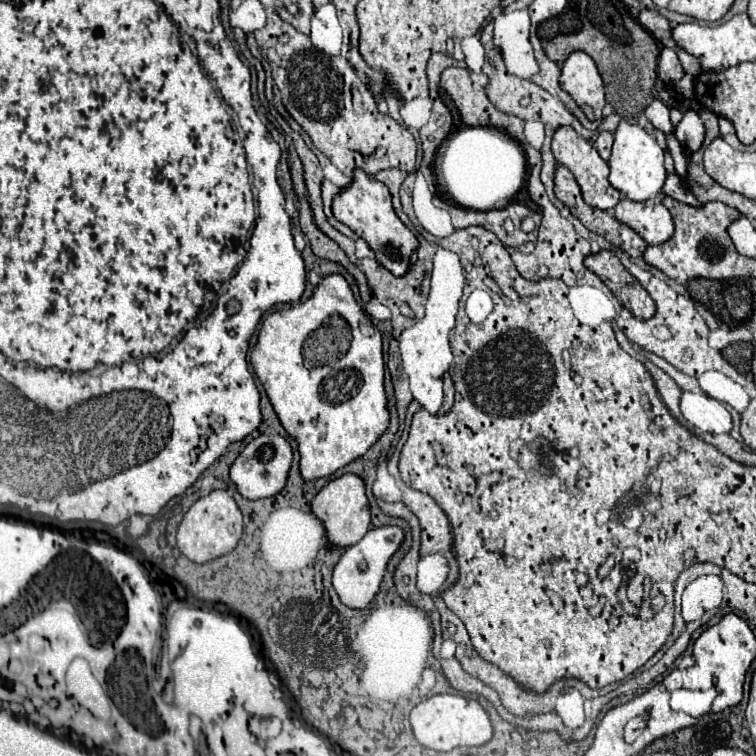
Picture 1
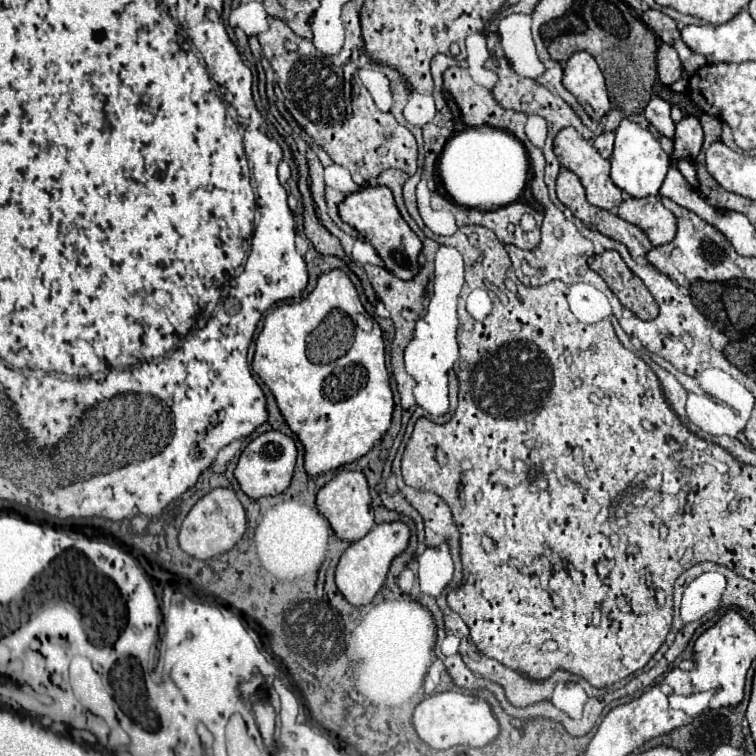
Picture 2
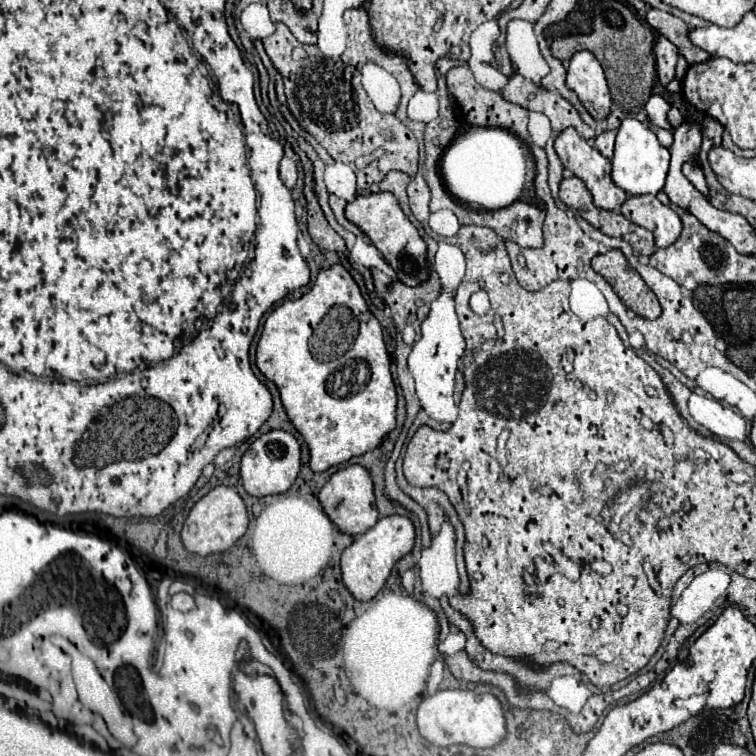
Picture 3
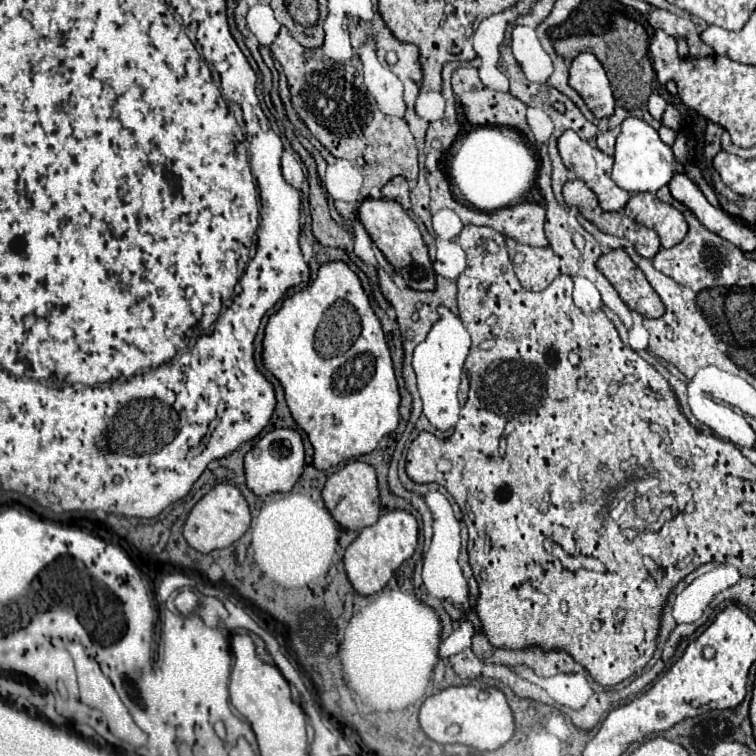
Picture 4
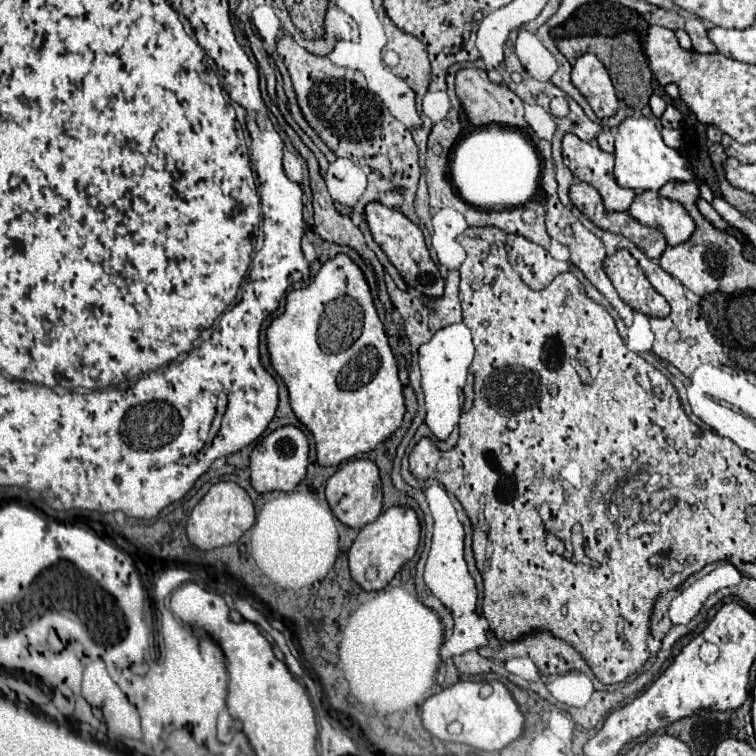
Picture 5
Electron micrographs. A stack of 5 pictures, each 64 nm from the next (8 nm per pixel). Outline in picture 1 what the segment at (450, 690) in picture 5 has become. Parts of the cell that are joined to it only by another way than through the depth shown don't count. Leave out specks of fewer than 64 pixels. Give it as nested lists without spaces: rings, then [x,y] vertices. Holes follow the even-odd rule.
[[[436,694],[436,696],[424,698],[412,710],[410,722],[414,728],[416,740],[422,746],[438,750],[438,752],[448,752],[456,746],[482,746],[494,734],[488,712],[480,706],[478,700],[466,698],[462,694]]]

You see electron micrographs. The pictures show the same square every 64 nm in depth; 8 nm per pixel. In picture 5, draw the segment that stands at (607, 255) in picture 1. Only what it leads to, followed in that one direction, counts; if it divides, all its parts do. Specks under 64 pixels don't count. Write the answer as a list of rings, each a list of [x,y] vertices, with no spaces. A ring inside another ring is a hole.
[[[618,250],[604,260],[604,272],[612,280],[620,298],[646,316],[668,316],[668,302],[652,288],[638,260],[628,250]]]

